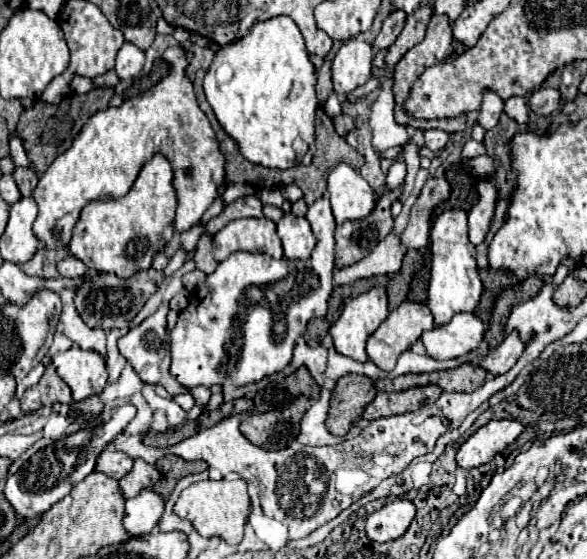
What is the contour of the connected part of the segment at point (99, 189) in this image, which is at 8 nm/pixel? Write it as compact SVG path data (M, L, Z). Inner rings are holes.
M175 45L165 49L163 59L169 61L171 73L149 91L127 99L121 107L105 109L89 117L73 145L61 153L41 175L33 199L39 205L39 215L33 223L35 237L47 249L67 247L81 209L91 201L119 199L135 181L143 163L161 153L173 163L173 187L177 189L175 229L189 231L199 223L205 209L217 197L217 185L223 183L225 157L215 139L209 119L199 109L193 83L185 77L187 55ZM191 169L191 175L187 175Z

